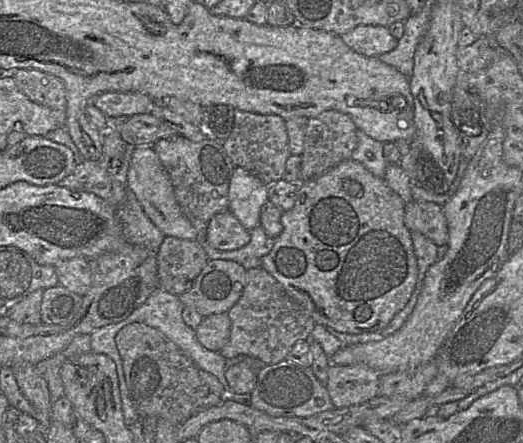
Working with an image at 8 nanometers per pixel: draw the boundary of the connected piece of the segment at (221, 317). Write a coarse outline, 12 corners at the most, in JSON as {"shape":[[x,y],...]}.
{"shape":[[228,313],[203,318],[195,331],[203,347],[219,352],[228,341]]}

